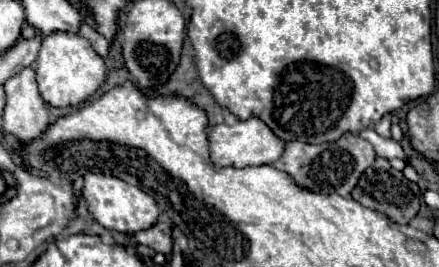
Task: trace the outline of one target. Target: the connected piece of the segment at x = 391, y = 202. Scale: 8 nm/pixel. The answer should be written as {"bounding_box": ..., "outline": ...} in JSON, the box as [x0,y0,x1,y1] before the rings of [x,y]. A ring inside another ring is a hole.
{"bounding_box":[352,158,422,224],"outline":[[[376,158],[376,162],[362,174],[360,182],[352,190],[352,198],[356,202],[360,202],[362,206],[370,208],[370,210],[386,214],[396,224],[408,224],[416,216],[416,212],[420,208],[422,192],[420,192],[420,188],[416,184],[406,180],[402,176],[402,172],[398,172],[398,180],[396,180],[396,176],[392,172],[392,166],[390,166],[390,162],[386,158]]]}

